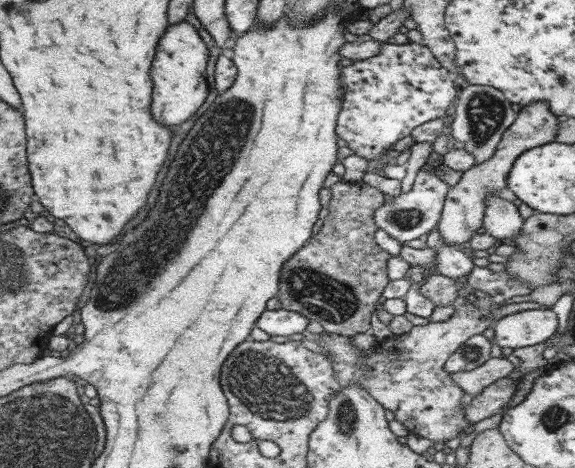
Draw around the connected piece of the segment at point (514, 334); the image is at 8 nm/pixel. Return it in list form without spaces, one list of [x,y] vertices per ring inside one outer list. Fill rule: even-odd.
[[[526,309],[496,321],[493,341],[499,348],[520,349],[542,344],[554,336],[557,318],[549,309]]]

